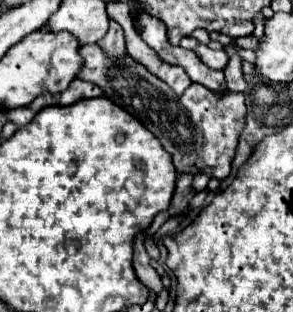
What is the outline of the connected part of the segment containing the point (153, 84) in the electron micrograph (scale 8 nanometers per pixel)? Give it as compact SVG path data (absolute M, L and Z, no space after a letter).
M98 45L80 47L80 55L84 63L78 77L96 83L106 97L144 123L172 155L178 173L208 173L218 179L230 175L238 139L246 125L246 103L242 93L216 93L194 83L186 89L186 95L174 95L164 81L136 63L130 55L110 59Z

